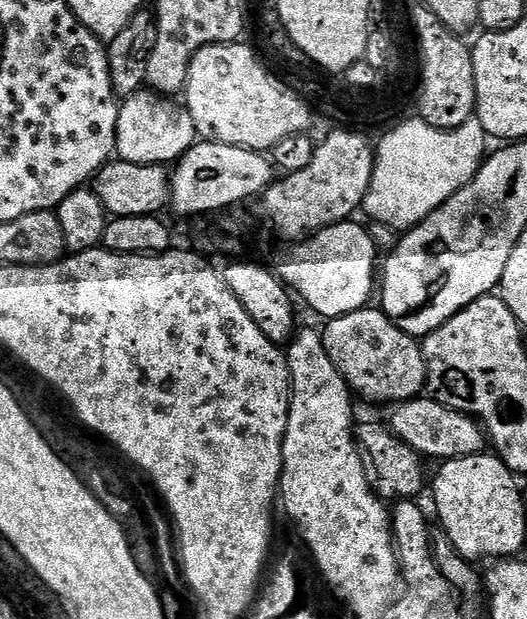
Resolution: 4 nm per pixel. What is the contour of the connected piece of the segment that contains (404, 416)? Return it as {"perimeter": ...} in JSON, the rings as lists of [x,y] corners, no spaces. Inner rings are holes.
{"perimeter":[[[432,398],[408,400],[406,404],[396,405],[392,412],[393,433],[407,442],[416,452],[421,453],[422,457],[434,456],[437,462],[444,462],[460,456],[475,456],[486,451],[487,433],[484,427],[467,413],[457,412],[437,400]]]}

